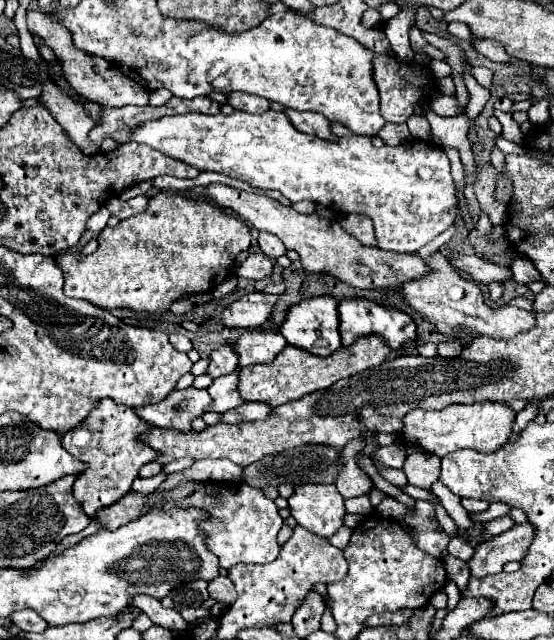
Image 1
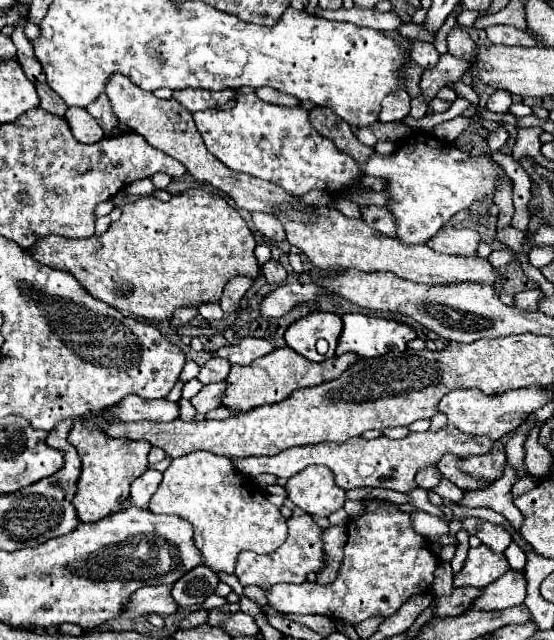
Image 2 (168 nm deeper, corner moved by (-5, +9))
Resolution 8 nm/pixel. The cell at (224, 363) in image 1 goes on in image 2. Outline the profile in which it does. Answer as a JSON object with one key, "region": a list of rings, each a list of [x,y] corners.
{"region":[[[211,357],[199,371],[197,379],[203,383],[203,385],[211,385],[211,383],[219,383],[219,381],[225,381],[227,373],[229,373],[231,365],[227,361],[221,361],[221,359],[215,359]]]}

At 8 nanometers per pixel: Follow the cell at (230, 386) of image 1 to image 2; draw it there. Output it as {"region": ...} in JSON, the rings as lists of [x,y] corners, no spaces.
{"region":[[[215,383],[215,385],[207,385],[203,387],[195,397],[191,397],[191,405],[197,409],[197,413],[207,413],[211,409],[217,409],[221,405],[221,397],[225,391],[225,383]]]}

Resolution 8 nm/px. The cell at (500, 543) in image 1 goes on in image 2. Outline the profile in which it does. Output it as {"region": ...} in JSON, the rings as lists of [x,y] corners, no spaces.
{"region":[[[485,545],[477,549],[469,549],[463,569],[454,576],[453,586],[473,585],[483,589],[485,585],[499,579],[503,573],[509,571],[509,563],[505,557],[497,557],[497,553],[489,553]]]}

